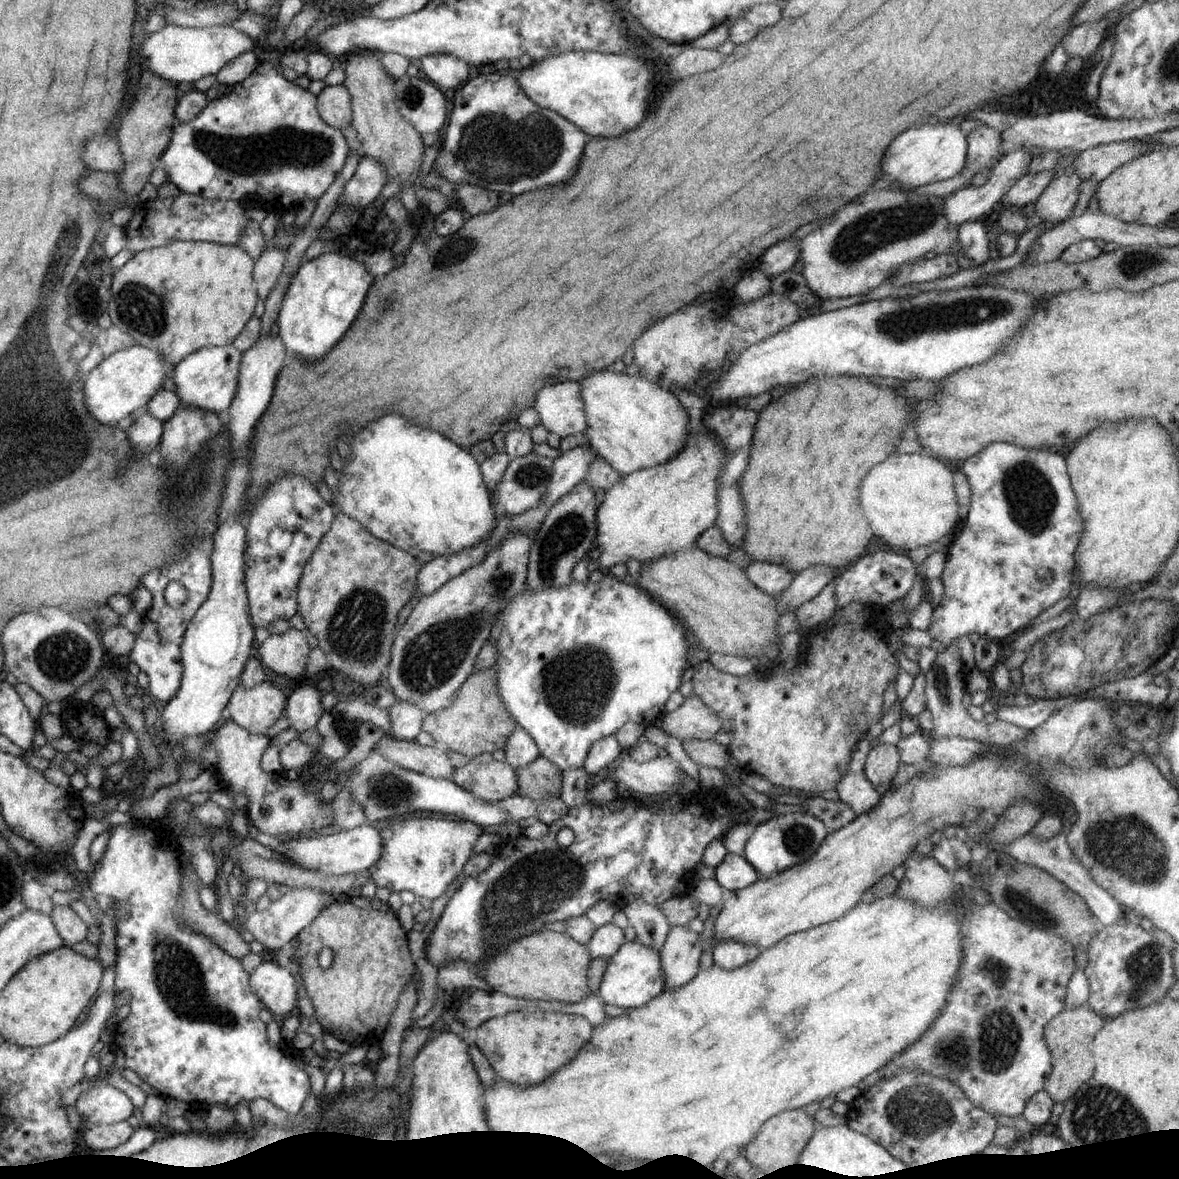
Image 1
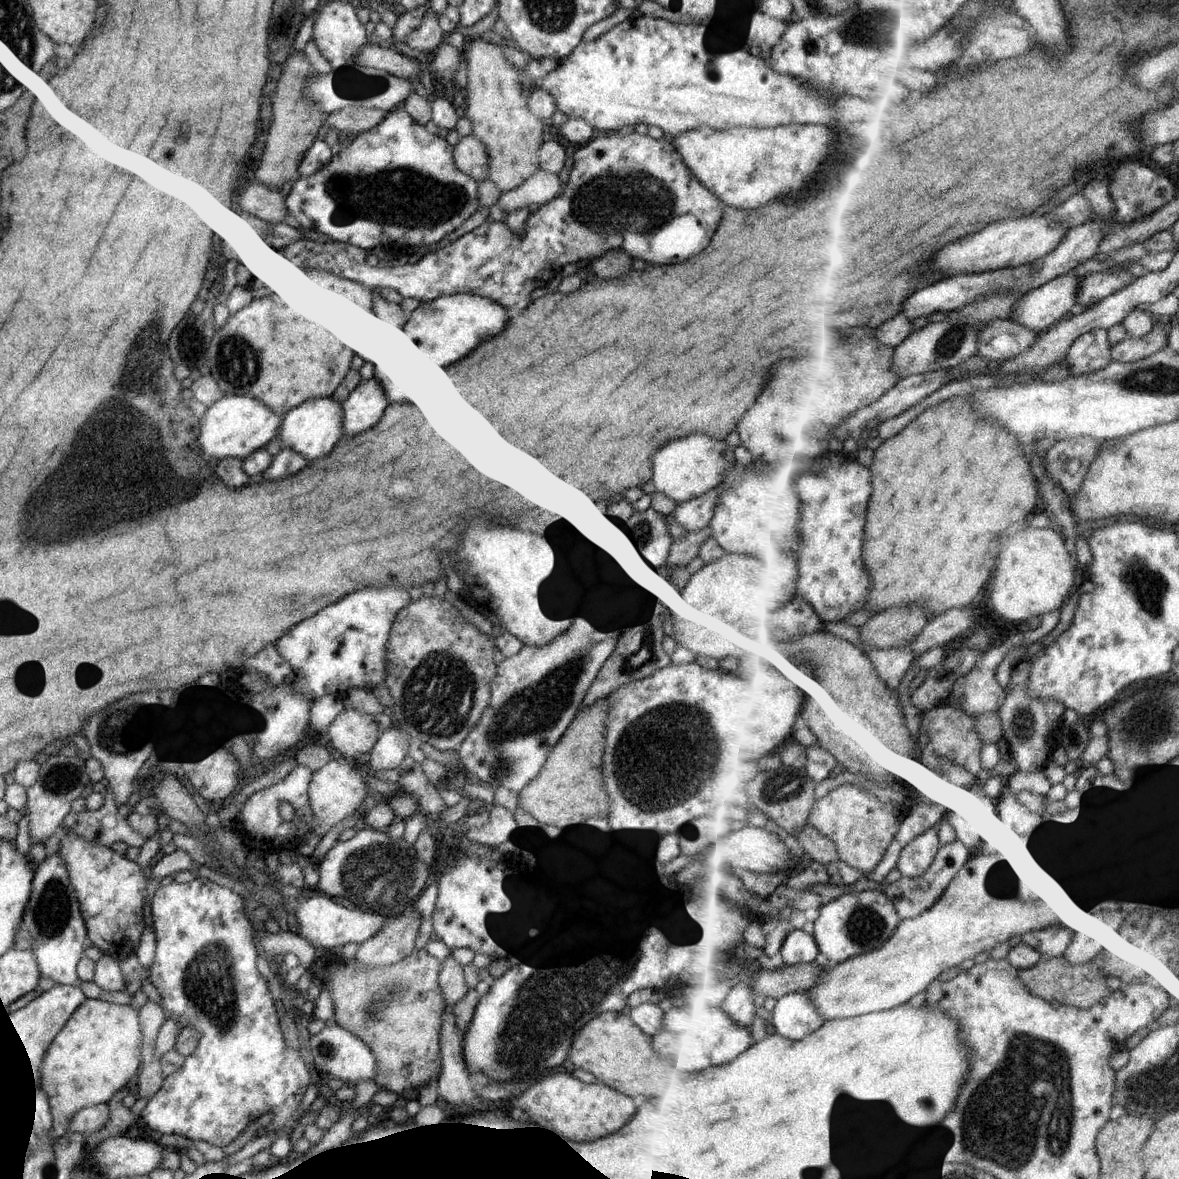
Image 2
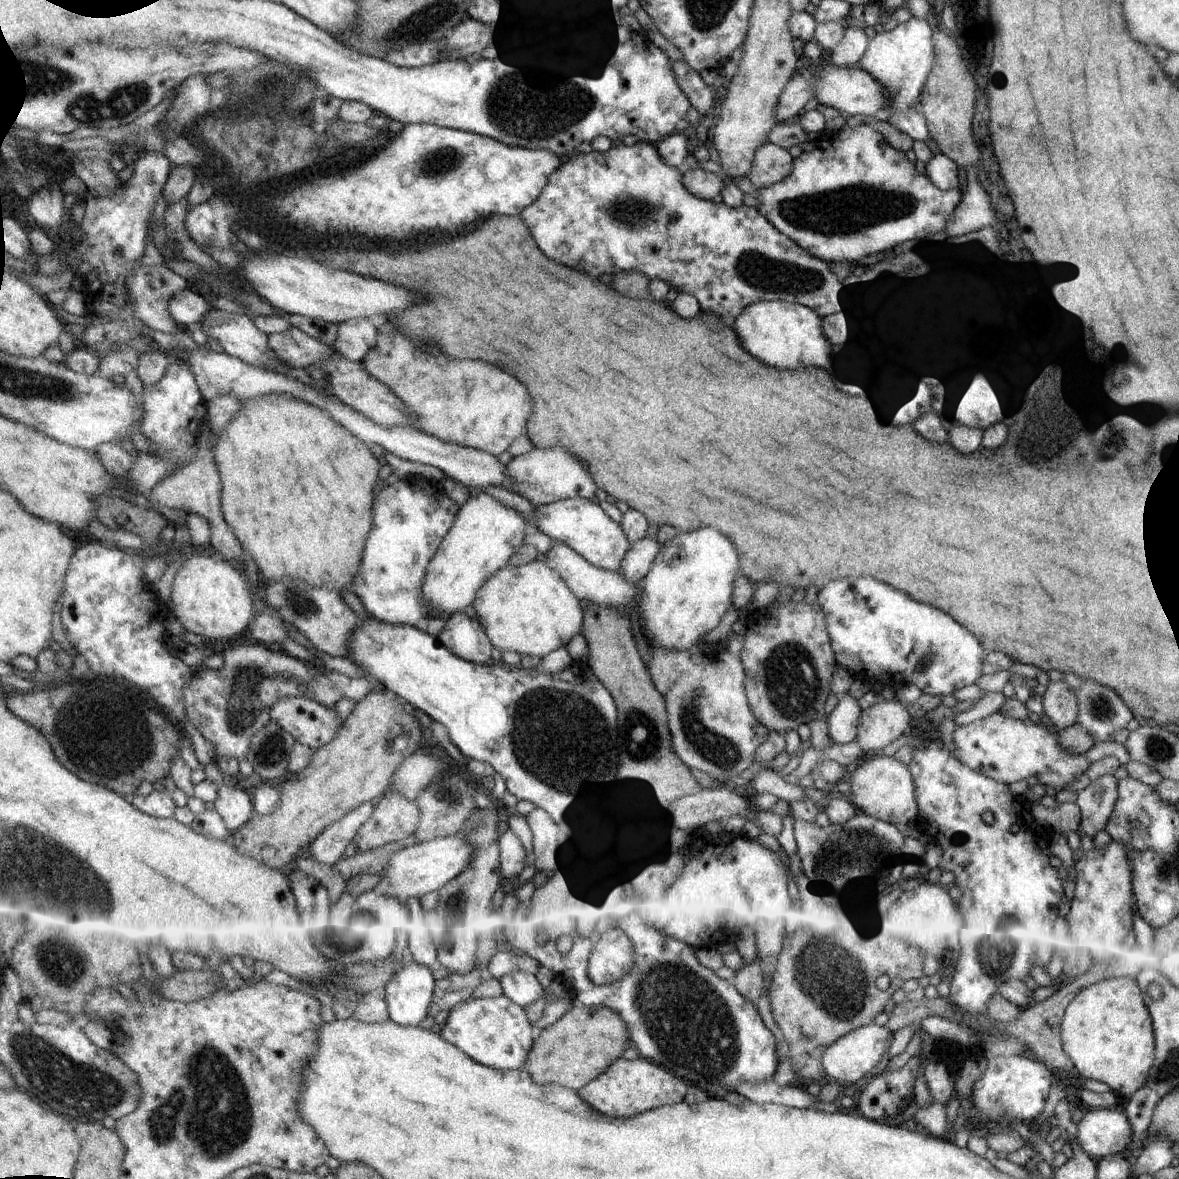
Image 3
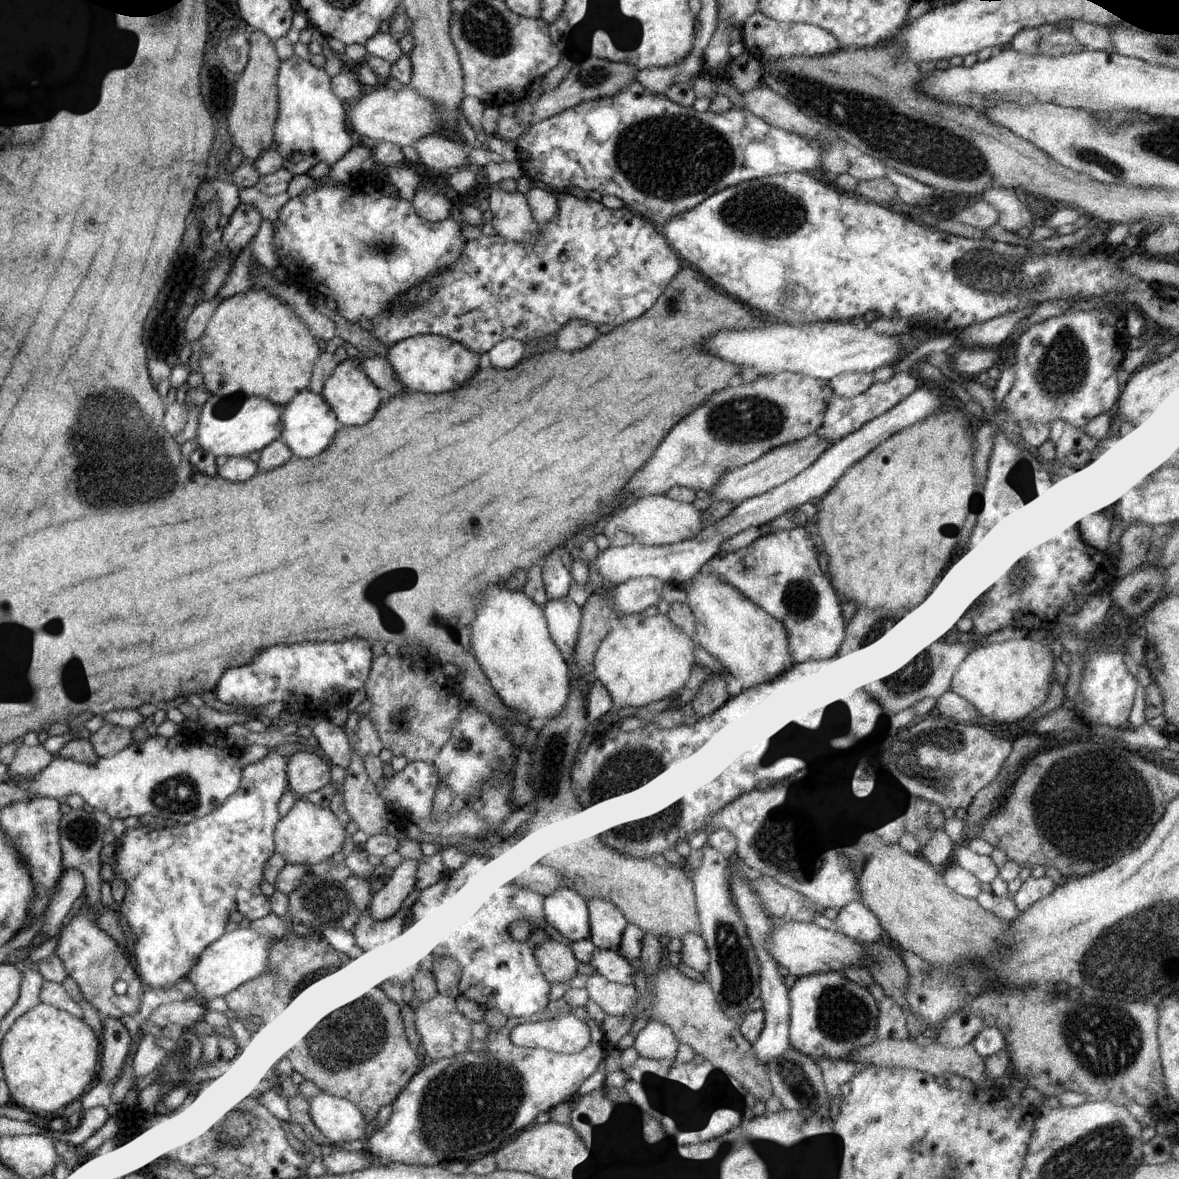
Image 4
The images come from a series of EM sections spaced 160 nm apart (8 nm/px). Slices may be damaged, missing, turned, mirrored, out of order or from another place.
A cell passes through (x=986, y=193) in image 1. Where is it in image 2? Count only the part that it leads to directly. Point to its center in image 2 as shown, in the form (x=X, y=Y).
(x=1040, y=309)

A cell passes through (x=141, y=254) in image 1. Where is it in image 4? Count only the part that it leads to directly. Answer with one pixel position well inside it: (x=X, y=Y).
(x=255, y=345)

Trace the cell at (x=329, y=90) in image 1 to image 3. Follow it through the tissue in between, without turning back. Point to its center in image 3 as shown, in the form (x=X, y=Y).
(x=771, y=163)

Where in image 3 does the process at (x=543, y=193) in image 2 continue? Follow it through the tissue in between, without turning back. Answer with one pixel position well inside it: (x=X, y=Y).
(x=706, y=186)

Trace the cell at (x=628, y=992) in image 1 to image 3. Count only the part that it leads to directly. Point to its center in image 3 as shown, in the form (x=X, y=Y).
(x=494, y=1032)

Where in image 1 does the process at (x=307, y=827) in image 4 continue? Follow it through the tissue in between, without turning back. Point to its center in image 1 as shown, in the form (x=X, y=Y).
(x=256, y=710)

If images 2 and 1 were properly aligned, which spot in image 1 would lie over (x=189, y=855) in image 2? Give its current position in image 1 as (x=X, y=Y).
(x=132, y=793)

